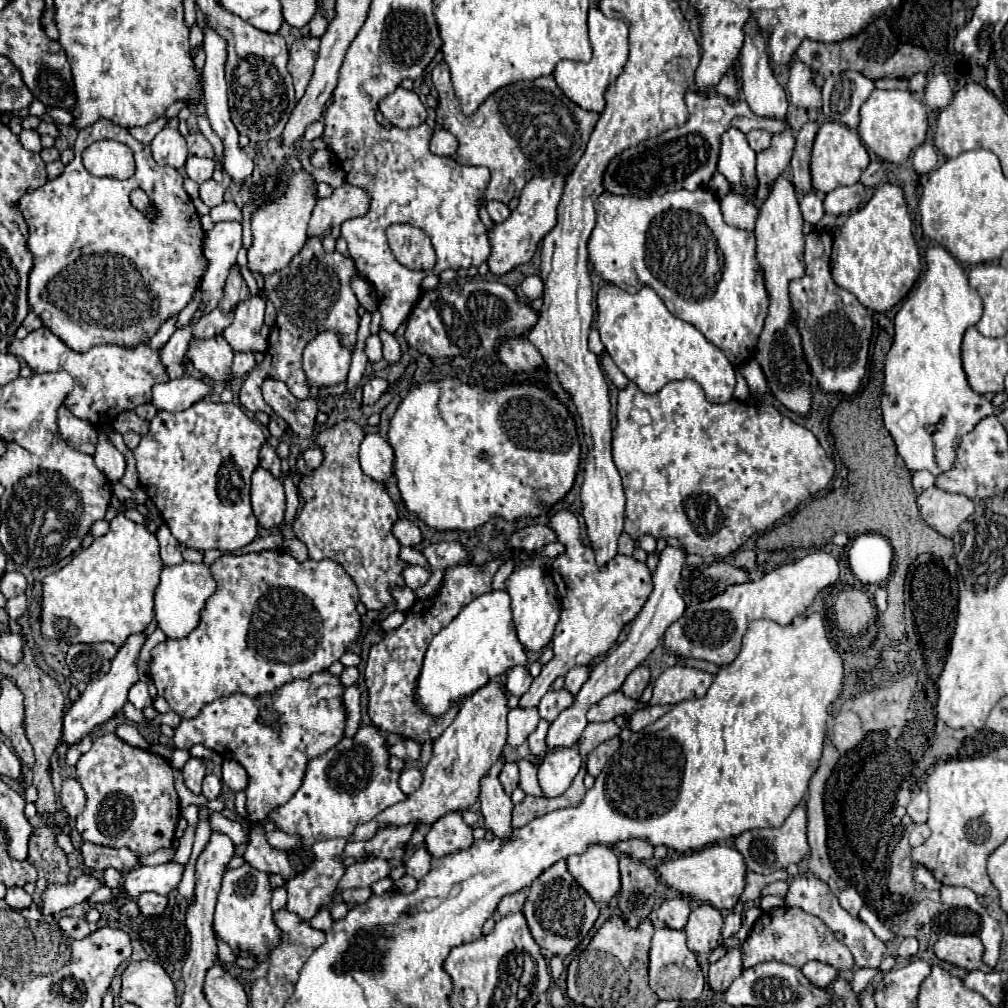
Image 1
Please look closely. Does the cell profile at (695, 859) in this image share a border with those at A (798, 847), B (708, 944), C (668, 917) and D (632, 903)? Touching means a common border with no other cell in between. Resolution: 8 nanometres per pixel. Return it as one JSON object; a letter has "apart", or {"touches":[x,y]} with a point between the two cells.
{"A":{"touches":[741,854]},"B":{"touches":[712,905]},"C":{"touches":[683,895]},"D":{"touches":[657,875]}}

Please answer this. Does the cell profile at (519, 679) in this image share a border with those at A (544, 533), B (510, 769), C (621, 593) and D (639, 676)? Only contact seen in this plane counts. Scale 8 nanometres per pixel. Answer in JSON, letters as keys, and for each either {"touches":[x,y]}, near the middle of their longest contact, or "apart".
{"A":"apart","B":"apart","C":{"touches":[528,688]},"D":"apart"}

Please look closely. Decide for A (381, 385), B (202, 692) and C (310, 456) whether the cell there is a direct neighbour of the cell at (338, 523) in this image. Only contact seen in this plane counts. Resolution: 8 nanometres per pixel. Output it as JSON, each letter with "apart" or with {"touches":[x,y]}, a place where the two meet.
{"A":"apart","B":{"touches":[343,570]},"C":{"touches":[323,456]}}

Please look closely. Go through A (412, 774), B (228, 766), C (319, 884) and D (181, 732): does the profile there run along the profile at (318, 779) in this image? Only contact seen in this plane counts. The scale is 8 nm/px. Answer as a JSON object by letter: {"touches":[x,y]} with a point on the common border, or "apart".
{"A":{"touches":[399,785]},"B":"apart","C":{"touches":[324,840]},"D":{"touches":[303,776]}}

